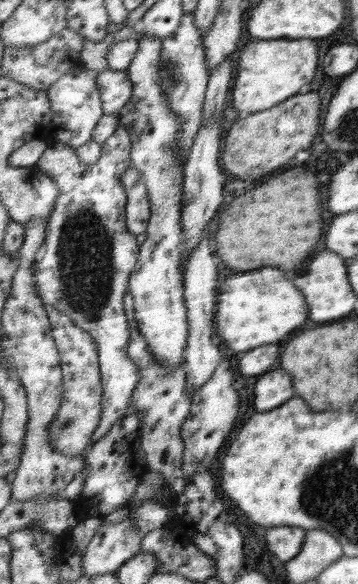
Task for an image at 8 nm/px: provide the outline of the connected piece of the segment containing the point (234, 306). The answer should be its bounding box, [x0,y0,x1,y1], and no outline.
[215,267,308,355]

